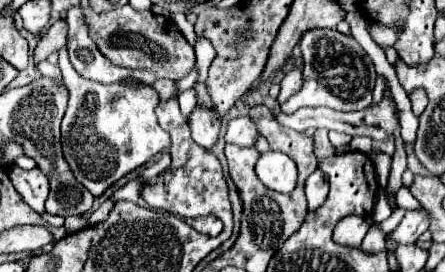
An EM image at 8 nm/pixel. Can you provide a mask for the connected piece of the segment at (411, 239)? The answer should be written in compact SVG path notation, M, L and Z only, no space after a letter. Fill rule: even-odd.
M413 209L407 211L399 227L391 233L391 237L401 245L401 243L415 243L417 237L427 231L429 227L429 211L427 209Z

